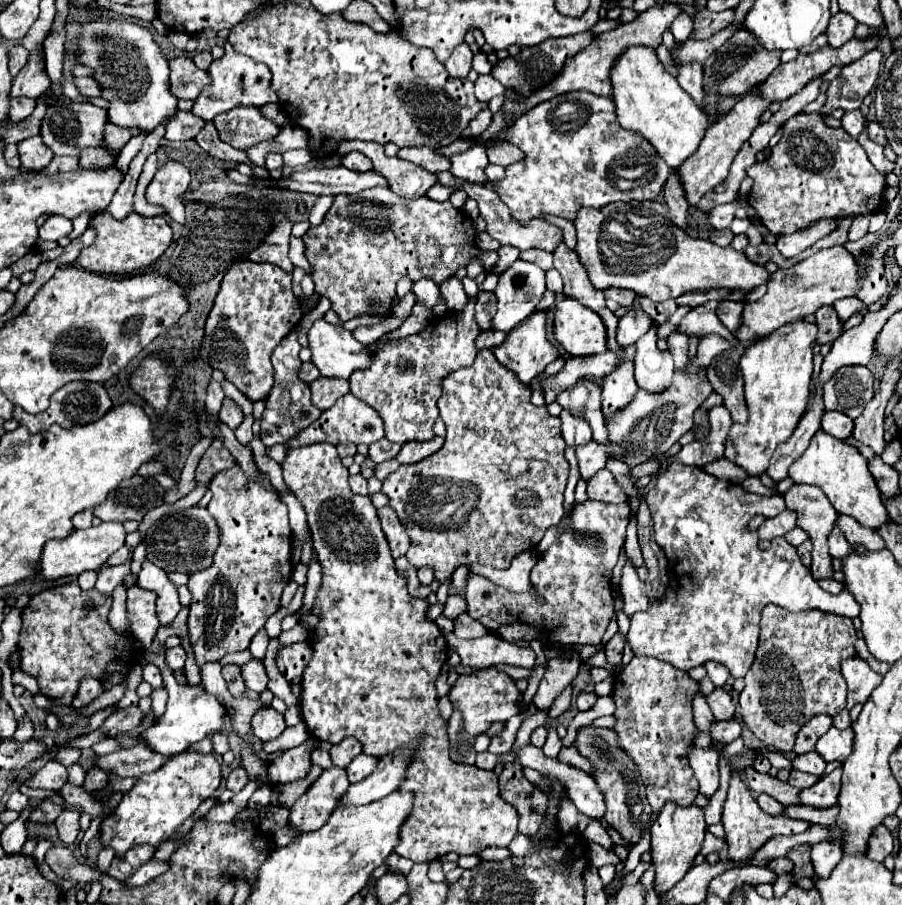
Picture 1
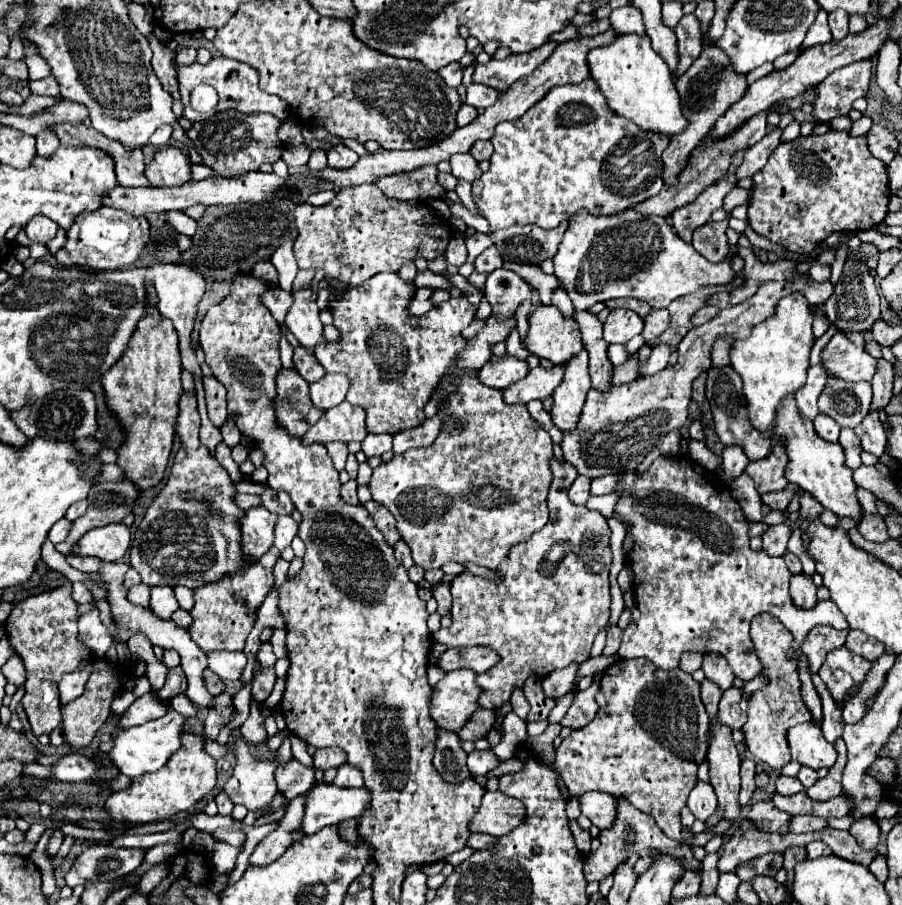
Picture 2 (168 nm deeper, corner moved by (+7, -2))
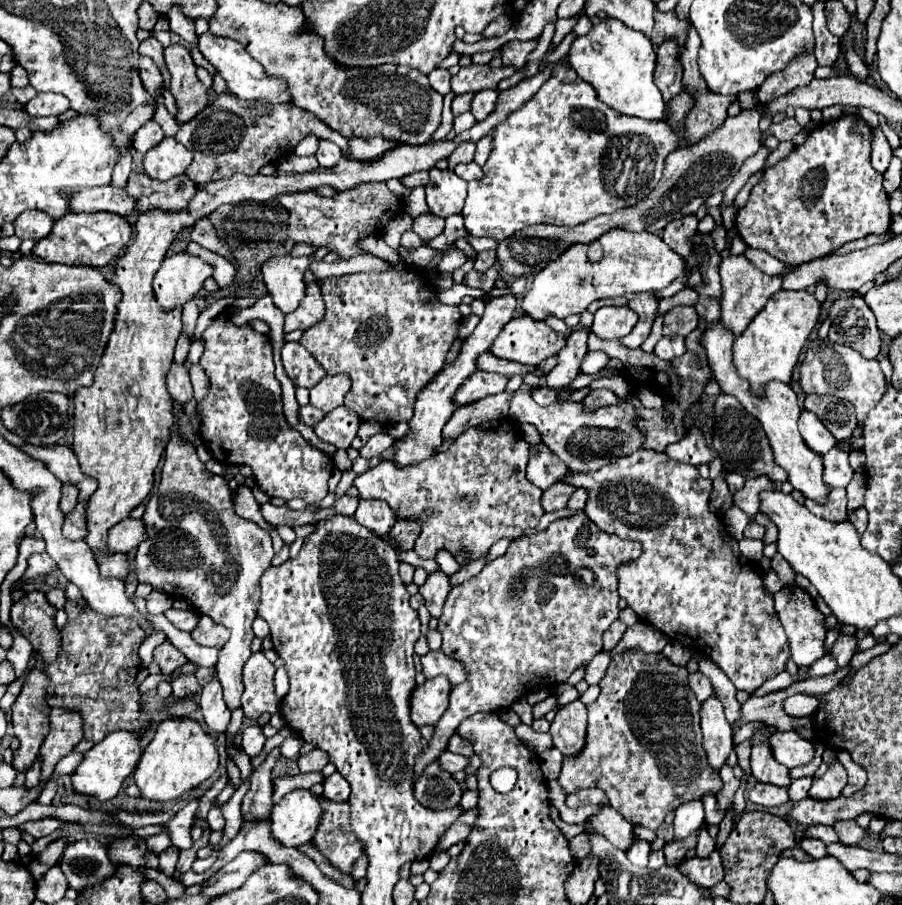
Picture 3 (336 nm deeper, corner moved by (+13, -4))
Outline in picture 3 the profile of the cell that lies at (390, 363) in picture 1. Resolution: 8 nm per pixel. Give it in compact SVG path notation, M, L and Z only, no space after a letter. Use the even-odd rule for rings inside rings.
M404 261L394 263L386 273L354 273L342 277L330 277L320 283L322 299L326 305L324 319L304 331L300 343L314 355L314 359L326 369L328 375L344 373L352 379L352 389L346 395L344 405L360 415L360 419L374 419L378 423L410 421L412 403L416 395L444 365L446 353L458 337L462 315L456 305L444 305L438 301L434 285L420 279L417 269L406 267Z

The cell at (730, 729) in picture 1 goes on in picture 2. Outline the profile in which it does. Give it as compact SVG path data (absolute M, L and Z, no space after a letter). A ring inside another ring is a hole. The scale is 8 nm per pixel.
M730 687L724 691L720 700L720 709L718 709L718 721L732 731L739 730L746 721L746 705L748 705L748 695L742 689Z

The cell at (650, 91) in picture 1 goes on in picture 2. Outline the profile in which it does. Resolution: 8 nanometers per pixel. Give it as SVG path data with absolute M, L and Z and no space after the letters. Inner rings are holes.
M620 35L614 43L598 47L588 55L592 79L602 89L610 109L628 121L634 121L640 129L662 133L672 137L686 129L686 117L682 117L680 97L670 77L670 69L658 53L654 53L648 37Z

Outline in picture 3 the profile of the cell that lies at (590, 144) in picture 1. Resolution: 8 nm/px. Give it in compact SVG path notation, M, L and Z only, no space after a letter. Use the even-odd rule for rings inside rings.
M556 63L556 67L552 69L550 79L534 93L534 97L528 103L524 103L524 107L520 107L518 111L512 111L512 115L508 115L508 119L504 123L500 123L494 129L492 135L494 135L494 151L492 151L490 159L484 165L484 177L480 181L470 181L468 183L468 197L466 197L466 203L464 203L464 209L462 209L462 217L464 217L464 227L466 227L466 231L470 235L474 235L474 237L492 237L496 241L504 241L510 235L514 235L516 231L522 231L524 227L532 227L532 225L538 225L538 223L570 225L572 227L572 225L588 221L588 219L594 219L596 215L614 213L616 209L636 205L660 181L666 157L680 147L678 133L664 119L660 119L660 121L644 121L644 119L638 119L638 117L628 117L628 115L620 115L618 111L612 111L612 107L604 105L596 97L596 91L592 89L592 85L582 81L576 75L576 71L572 71L572 67L566 65L566 63Z

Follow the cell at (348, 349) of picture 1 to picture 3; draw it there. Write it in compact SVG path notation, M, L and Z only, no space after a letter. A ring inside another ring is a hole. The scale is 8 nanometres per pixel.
M282 255L262 263L264 285L282 313L290 313L304 297L304 271L308 269L308 257Z

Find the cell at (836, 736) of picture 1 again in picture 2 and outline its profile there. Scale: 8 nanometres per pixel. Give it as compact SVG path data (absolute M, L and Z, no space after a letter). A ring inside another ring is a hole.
M812 723L796 725L788 731L788 747L792 753L792 761L798 761L800 765L806 765L810 769L830 769L836 763L838 751L832 743L824 739L822 733L818 733L818 727Z

